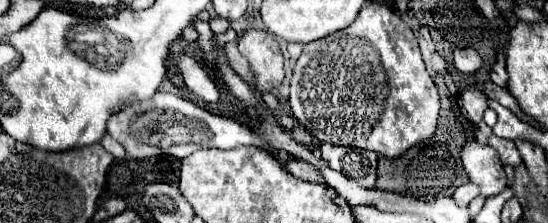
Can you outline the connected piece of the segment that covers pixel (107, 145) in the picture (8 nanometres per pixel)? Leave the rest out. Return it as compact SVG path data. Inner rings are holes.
M106 134L100 141L104 149L112 154L114 158L121 160L126 156L124 147L115 141L109 134Z

